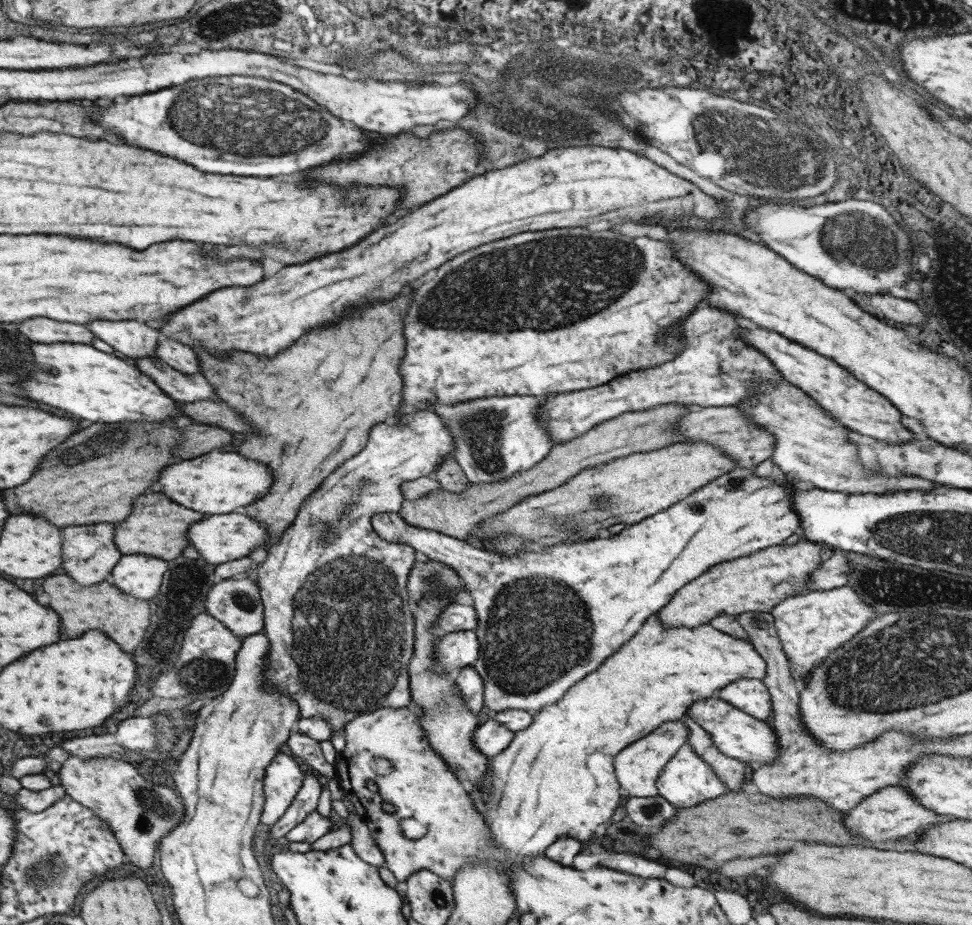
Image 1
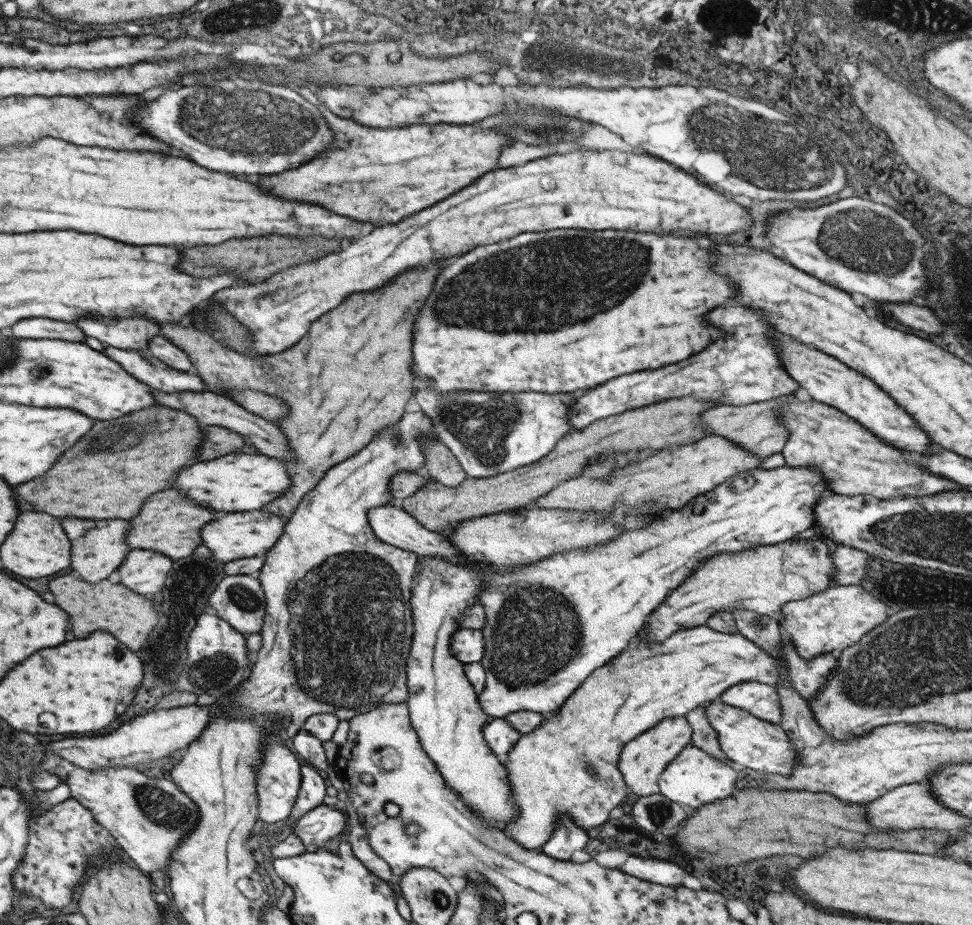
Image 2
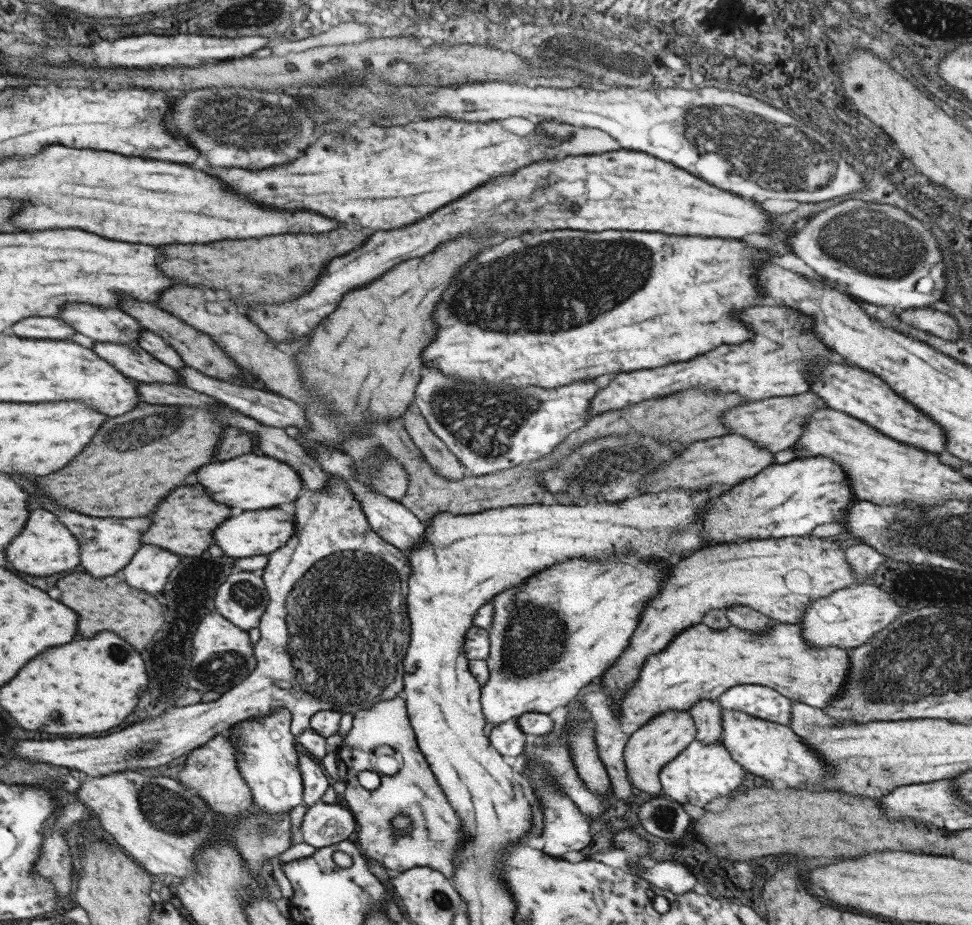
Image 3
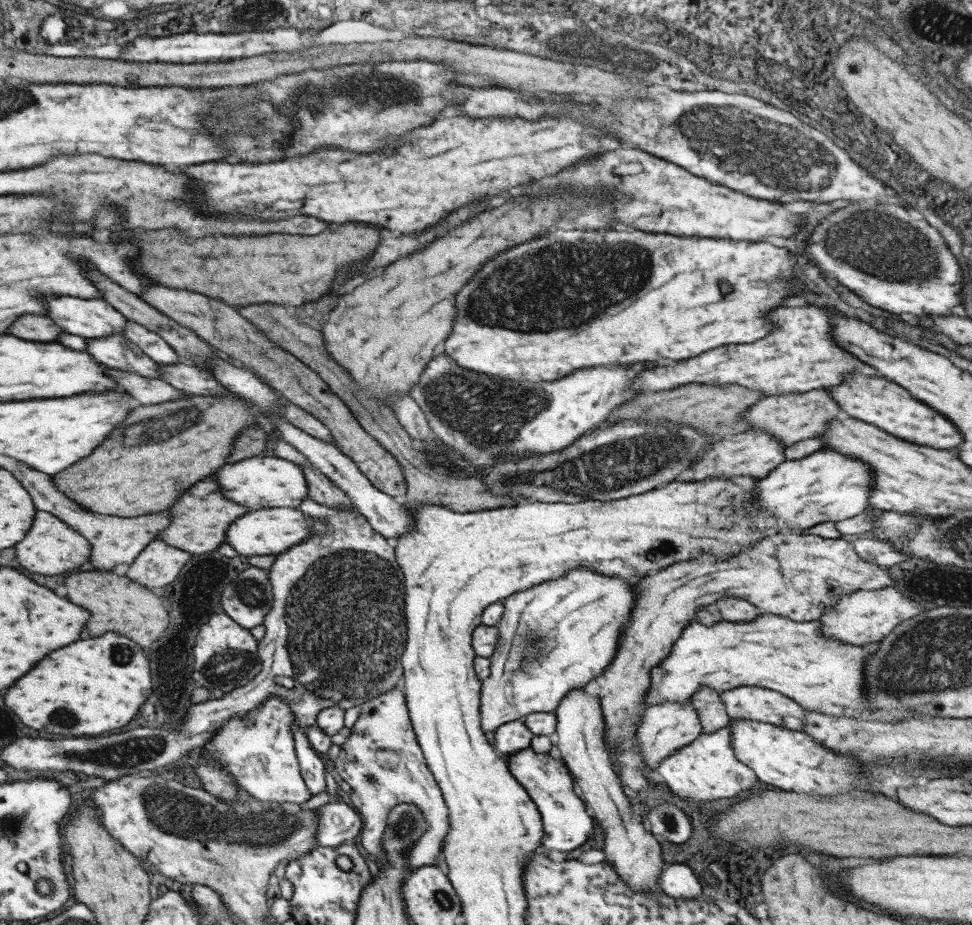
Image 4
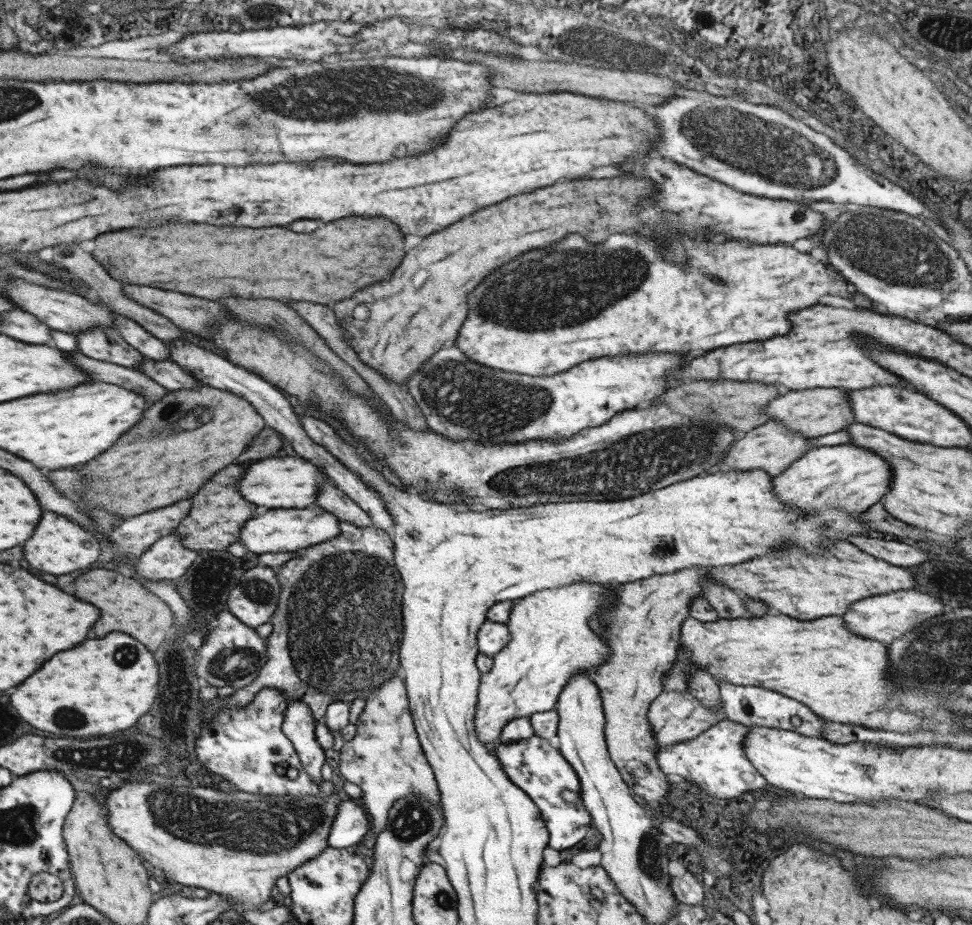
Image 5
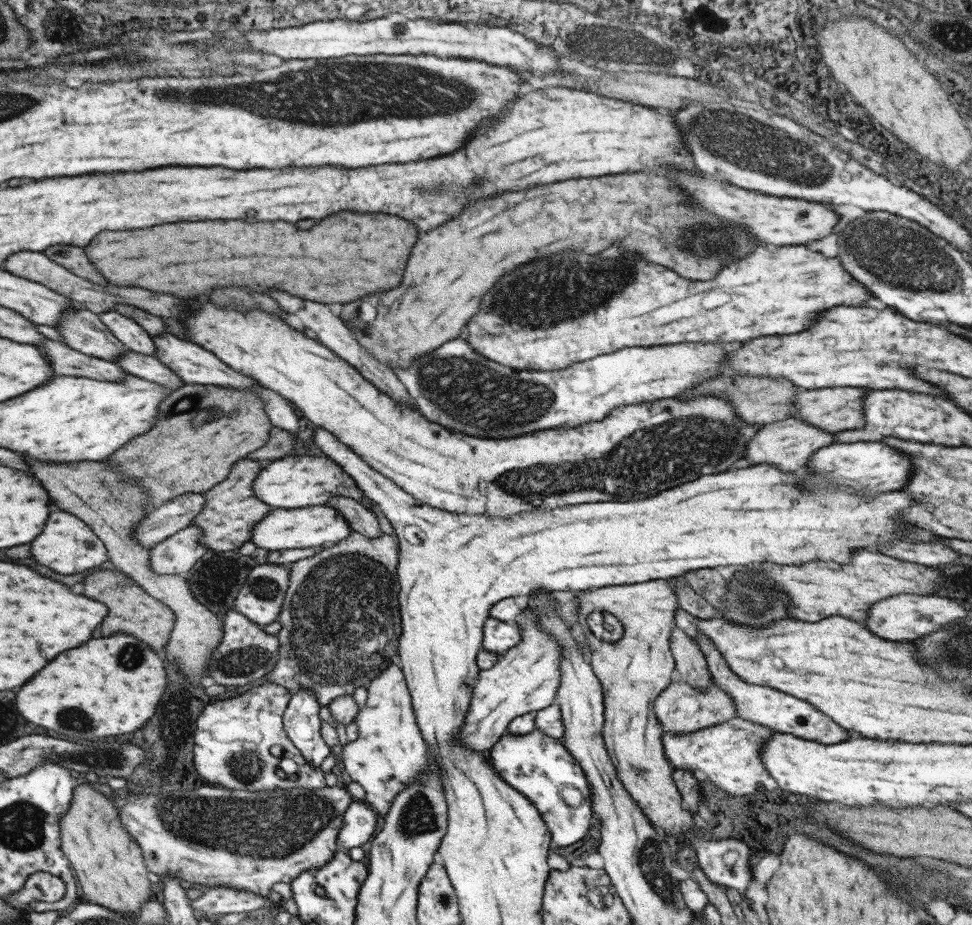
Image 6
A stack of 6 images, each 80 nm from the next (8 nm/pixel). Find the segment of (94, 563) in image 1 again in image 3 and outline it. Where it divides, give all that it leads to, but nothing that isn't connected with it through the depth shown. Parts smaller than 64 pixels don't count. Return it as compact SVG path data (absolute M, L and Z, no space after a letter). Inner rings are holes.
M39 496L37 502L43 508L47 508L49 512L55 512L55 516L59 516L59 520L63 520L63 524L67 524L67 528L71 528L71 532L75 532L75 538L79 540L79 548L83 548L83 564L79 564L79 566L83 566L85 572L91 574L93 578L111 576L111 574L123 569L142 545L141 534L151 525L149 518L117 519L83 516L79 512L57 508L55 504L51 504L43 496Z

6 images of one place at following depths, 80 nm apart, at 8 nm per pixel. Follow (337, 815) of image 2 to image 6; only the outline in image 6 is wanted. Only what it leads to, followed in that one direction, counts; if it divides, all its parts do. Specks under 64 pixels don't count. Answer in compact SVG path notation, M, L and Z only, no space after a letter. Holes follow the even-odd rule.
M352 800L343 813L342 825L336 836L340 848L347 850L365 844L373 836L376 815L365 802Z

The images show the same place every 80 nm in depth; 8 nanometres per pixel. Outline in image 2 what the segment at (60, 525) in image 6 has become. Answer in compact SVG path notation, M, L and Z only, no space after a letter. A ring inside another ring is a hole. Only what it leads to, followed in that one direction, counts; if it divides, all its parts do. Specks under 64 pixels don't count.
M25 512L23 516L19 516L19 528L15 528L15 536L11 536L7 544L3 544L1 560L11 572L17 572L19 576L43 578L59 570L65 570L71 564L69 548L69 540L63 534L57 518L45 512Z

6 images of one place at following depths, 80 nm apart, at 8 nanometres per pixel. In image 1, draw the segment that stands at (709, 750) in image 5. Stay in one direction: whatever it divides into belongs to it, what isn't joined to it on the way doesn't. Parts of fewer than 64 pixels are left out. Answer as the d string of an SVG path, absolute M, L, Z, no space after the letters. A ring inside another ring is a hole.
M685 742L668 760L656 780L657 795L662 796L676 808L689 808L705 800L717 798L729 790L714 772L711 766L703 764L703 760L693 752L689 743Z

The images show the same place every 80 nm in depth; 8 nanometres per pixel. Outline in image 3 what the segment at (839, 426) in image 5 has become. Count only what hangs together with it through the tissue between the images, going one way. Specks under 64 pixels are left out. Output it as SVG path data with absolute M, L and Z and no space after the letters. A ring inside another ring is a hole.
M811 391L793 396L778 396L769 399L743 402L739 406L728 408L720 414L720 419L729 433L744 436L758 447L775 453L793 447L802 435L804 422L816 411L826 408L824 402Z

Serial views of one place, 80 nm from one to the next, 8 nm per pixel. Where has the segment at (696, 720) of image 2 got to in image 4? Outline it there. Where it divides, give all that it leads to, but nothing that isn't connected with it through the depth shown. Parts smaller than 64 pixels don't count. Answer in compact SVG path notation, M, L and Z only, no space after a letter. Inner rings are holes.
M703 685L689 698L693 708L698 712L702 726L702 733L712 733L723 725L727 725L729 718L725 712L720 695L710 686Z

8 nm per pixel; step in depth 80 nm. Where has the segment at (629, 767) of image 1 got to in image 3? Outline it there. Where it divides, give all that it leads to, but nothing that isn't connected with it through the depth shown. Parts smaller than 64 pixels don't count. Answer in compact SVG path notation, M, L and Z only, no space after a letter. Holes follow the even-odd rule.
M665 711L652 716L643 726L632 732L622 749L623 766L631 786L649 794L658 794L658 772L674 759L696 735L696 728L689 711Z

